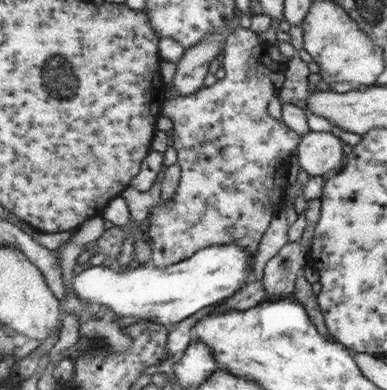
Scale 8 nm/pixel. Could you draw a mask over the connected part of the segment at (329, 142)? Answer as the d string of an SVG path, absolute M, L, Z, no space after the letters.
M308 131L301 136L295 155L299 168L307 175L324 176L324 172L340 164L342 142L330 131Z

